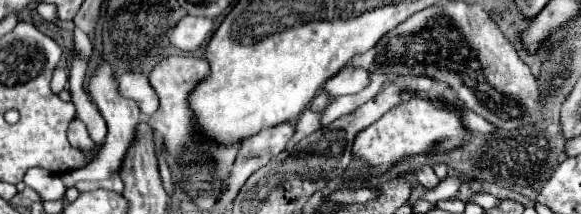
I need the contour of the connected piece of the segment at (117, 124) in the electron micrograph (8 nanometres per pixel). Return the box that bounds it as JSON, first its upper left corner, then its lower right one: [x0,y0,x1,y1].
[61,61,141,189]

